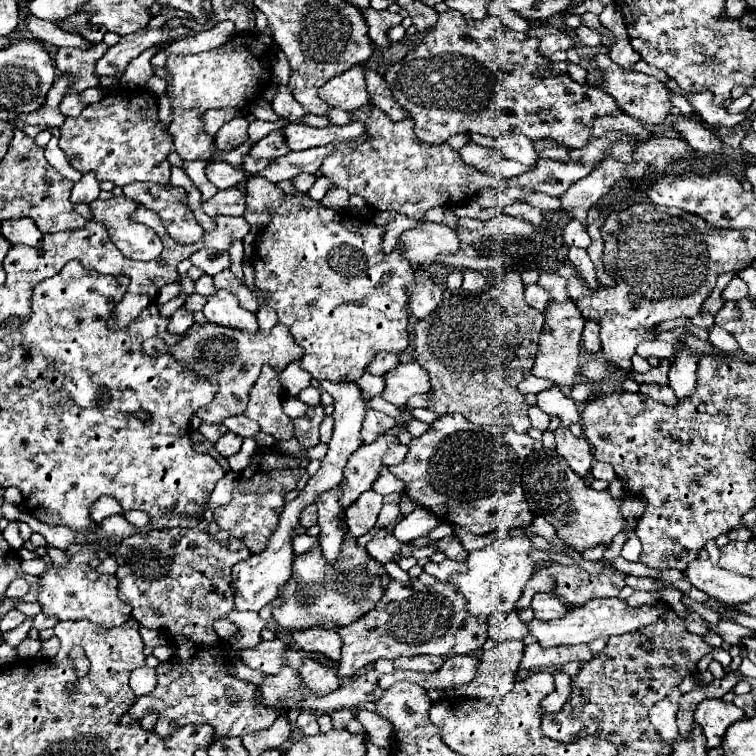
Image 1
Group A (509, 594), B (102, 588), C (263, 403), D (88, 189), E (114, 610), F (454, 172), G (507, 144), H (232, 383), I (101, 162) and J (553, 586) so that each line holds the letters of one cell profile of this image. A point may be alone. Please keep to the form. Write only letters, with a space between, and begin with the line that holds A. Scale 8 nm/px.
A
B E
C
D
F
G
H
I
J

